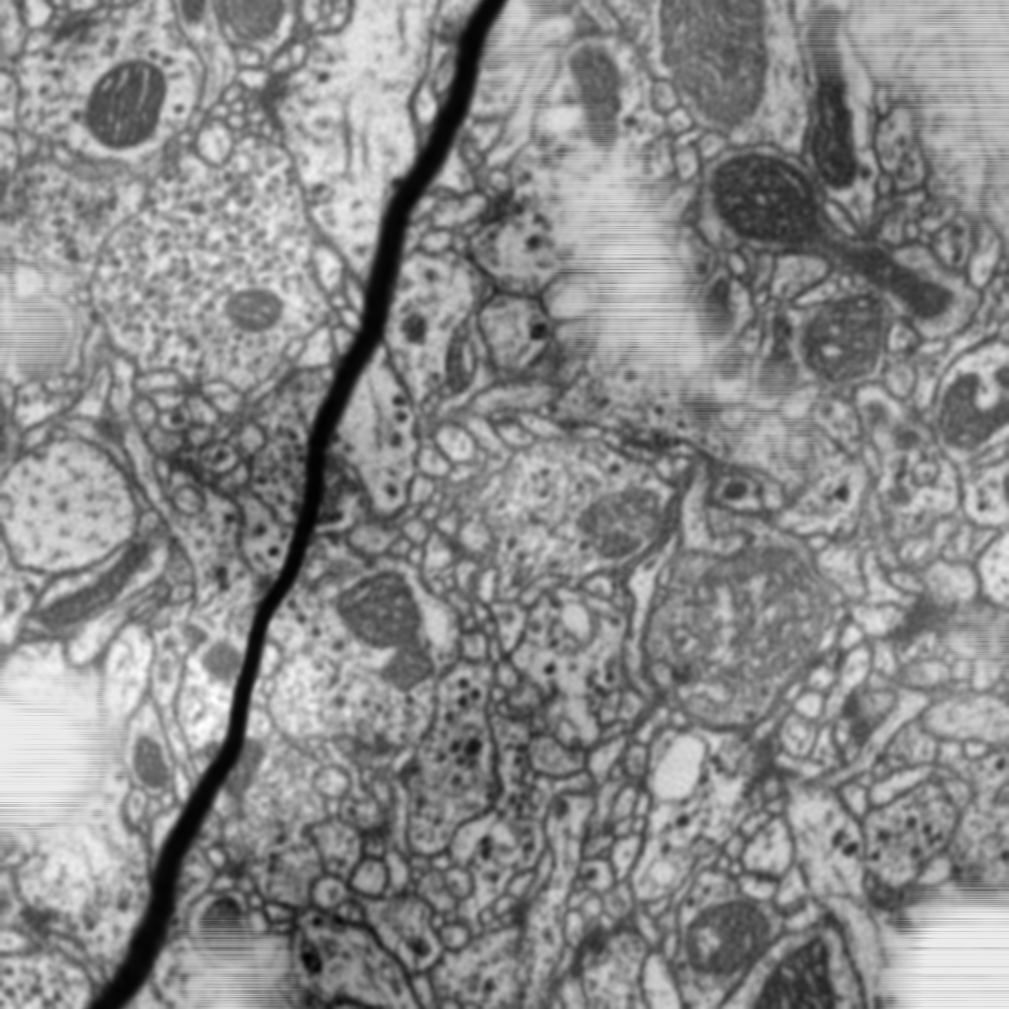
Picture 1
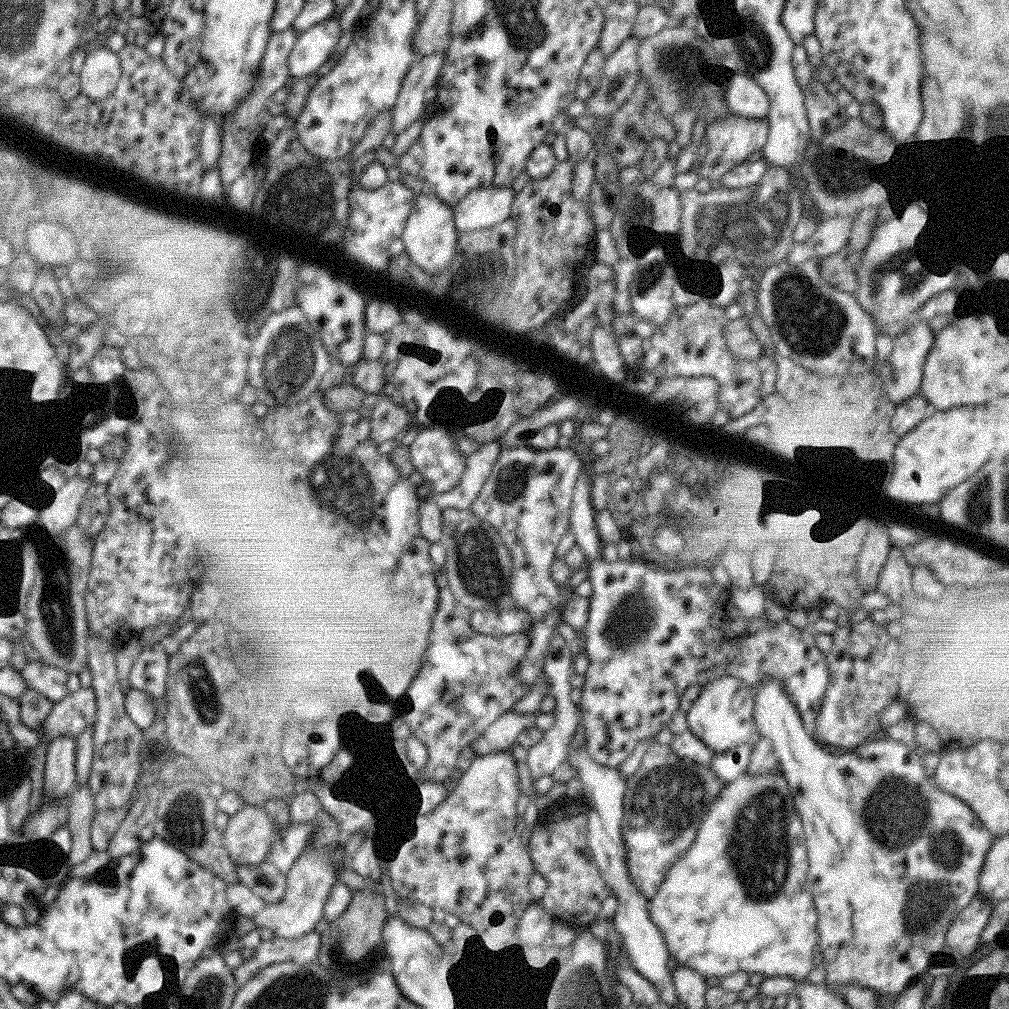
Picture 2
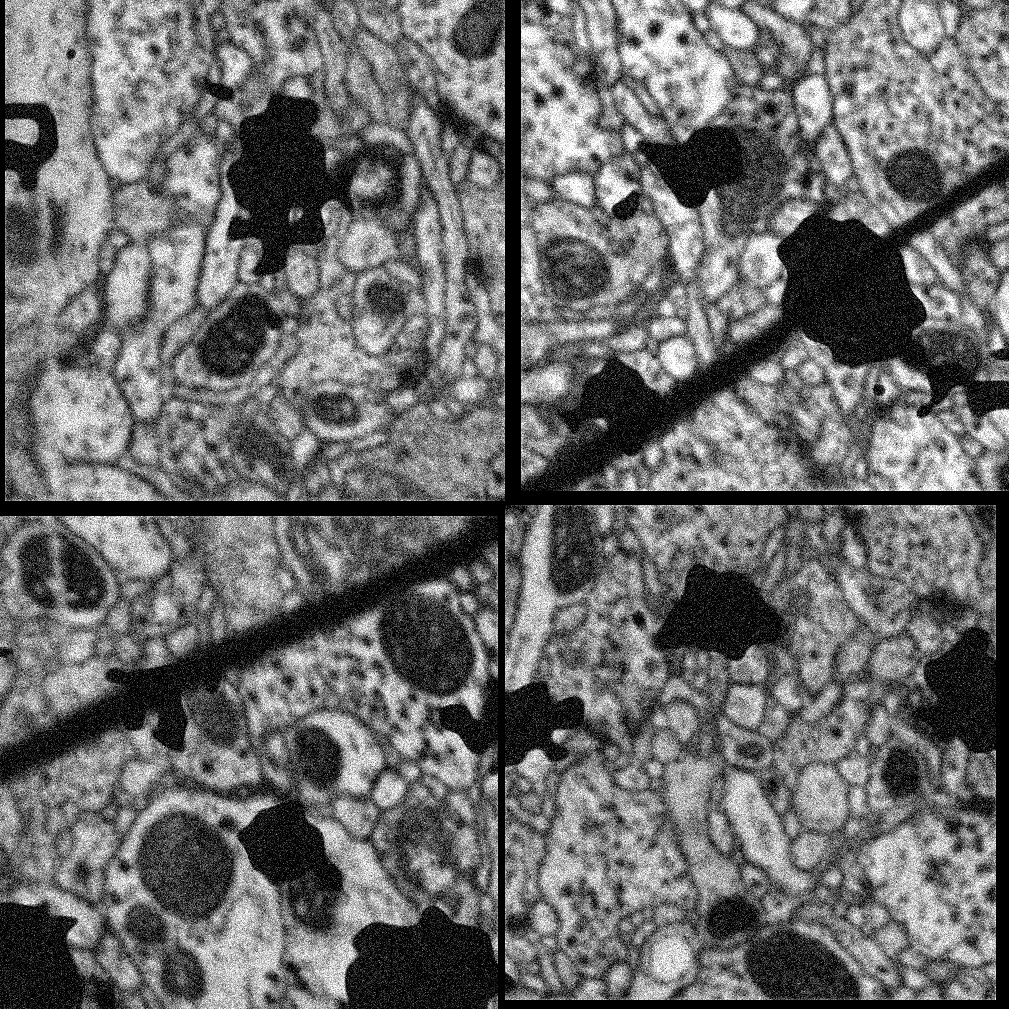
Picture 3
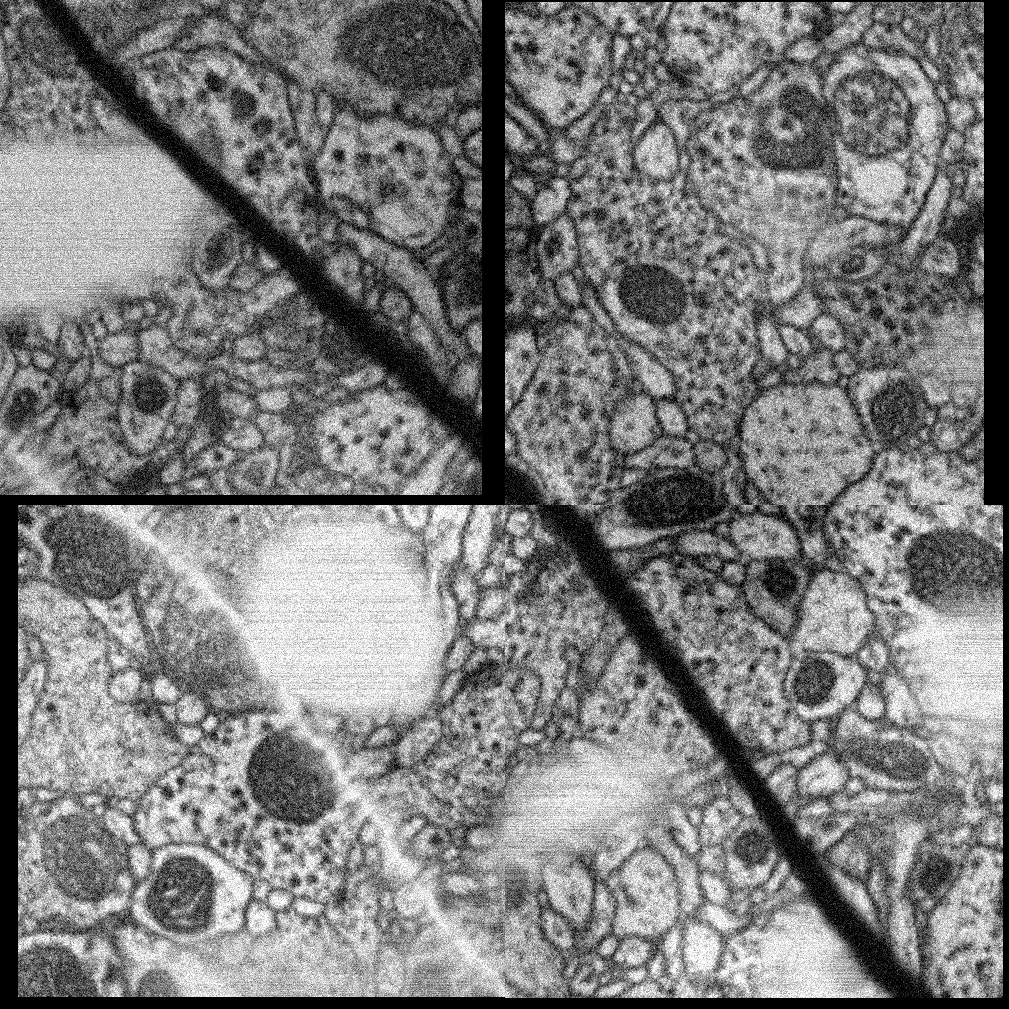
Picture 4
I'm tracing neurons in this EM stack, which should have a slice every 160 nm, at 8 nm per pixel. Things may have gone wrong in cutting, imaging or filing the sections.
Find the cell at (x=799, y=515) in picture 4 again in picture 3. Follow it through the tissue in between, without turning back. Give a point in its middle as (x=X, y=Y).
(x=931, y=150)

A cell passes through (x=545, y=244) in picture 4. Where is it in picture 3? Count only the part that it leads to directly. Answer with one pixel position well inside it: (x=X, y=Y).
(x=835, y=157)

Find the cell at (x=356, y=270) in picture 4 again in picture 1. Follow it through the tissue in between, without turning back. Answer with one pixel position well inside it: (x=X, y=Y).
(x=514, y=326)

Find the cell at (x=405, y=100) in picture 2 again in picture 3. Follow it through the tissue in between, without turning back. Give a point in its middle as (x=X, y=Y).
(x=657, y=129)

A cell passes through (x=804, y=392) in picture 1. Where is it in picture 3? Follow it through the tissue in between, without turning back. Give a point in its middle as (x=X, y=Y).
(x=303, y=278)

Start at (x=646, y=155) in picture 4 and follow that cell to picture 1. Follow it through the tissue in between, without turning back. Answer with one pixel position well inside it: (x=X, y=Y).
(x=214, y=142)

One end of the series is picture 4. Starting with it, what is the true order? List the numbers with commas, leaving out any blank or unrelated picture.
4, 3, 2, 1

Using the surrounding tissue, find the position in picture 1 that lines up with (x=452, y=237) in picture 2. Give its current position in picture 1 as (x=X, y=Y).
(x=526, y=322)

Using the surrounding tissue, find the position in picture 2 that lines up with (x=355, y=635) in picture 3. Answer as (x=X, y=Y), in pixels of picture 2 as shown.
(x=698, y=614)

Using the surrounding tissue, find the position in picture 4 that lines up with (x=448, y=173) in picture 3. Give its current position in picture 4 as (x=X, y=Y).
(x=230, y=246)

